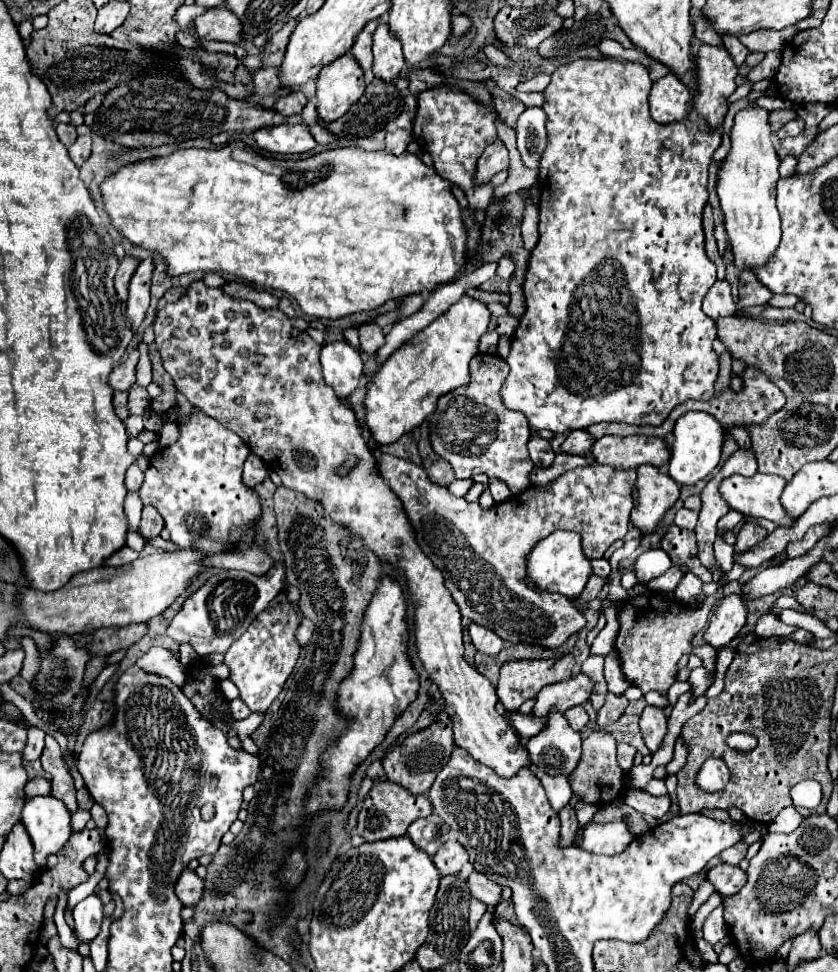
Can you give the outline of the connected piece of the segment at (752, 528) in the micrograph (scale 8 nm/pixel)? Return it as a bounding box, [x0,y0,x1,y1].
[735,522,767,552]

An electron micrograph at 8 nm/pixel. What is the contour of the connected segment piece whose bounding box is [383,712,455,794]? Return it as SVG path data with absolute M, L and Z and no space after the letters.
M443 712L441 718L437 722L433 722L431 726L409 734L401 744L397 744L385 758L383 758L383 766L387 772L387 780L401 784L405 788L409 788L413 794L427 794L431 784L435 782L439 770L443 770L443 766L449 762L449 756L453 752L453 730L451 730L451 718L447 718L447 714Z

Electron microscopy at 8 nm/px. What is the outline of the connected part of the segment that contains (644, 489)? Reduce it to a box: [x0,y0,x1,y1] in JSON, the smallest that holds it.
[631,466,679,534]

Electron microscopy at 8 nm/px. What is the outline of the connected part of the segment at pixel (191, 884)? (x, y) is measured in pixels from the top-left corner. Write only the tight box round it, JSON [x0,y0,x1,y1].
[175,868,205,908]

